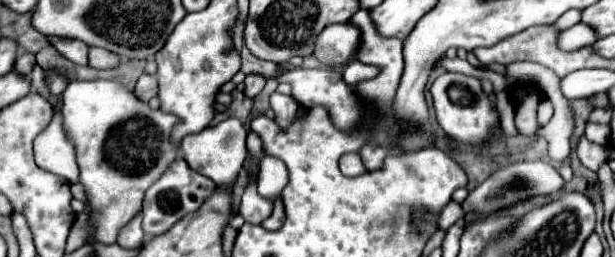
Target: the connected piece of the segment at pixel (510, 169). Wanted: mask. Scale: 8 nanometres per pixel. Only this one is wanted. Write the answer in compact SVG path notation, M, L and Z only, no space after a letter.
M518 161L518 163L510 163L510 165L504 165L502 169L498 169L496 173L492 173L482 185L478 185L468 197L466 201L462 203L462 209L468 213L468 211L478 211L478 213L492 213L492 211L498 211L502 207L508 207L512 203L518 203L522 199L528 199L532 195L548 195L548 193L554 193L558 189L562 189L564 181L560 177L560 173L544 163L544 161Z

